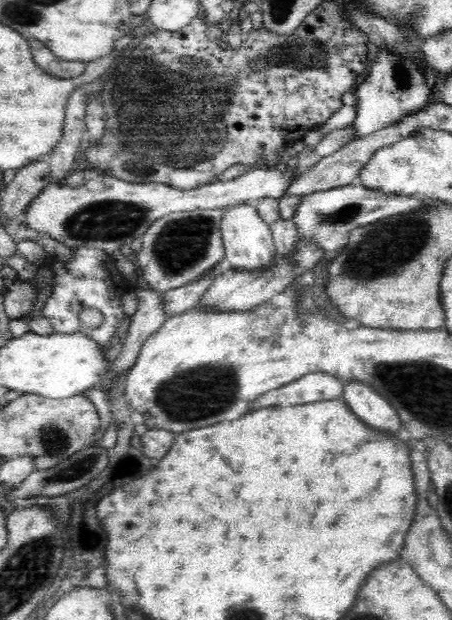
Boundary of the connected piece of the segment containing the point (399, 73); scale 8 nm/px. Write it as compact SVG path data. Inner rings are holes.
M388 47L376 49L376 60L371 65L370 73L357 87L357 114L351 125L355 128L355 139L368 136L384 127L399 123L411 113L421 111L427 105L430 89L425 80L424 69L427 69L421 53L421 63L415 63L409 58L403 58L397 51Z

